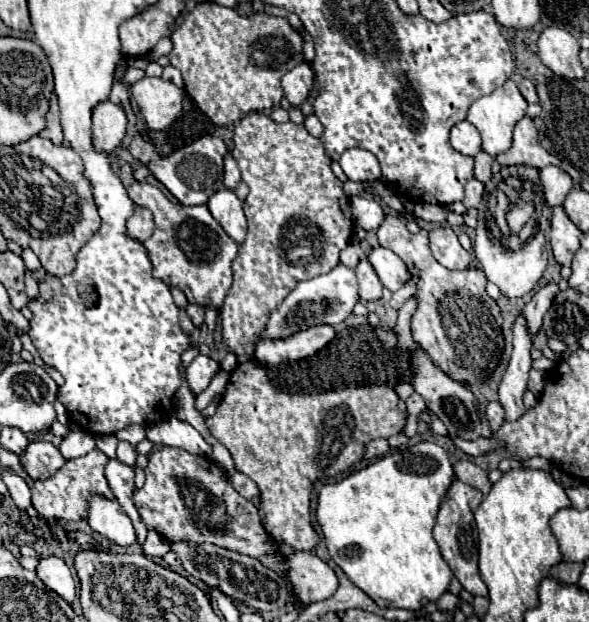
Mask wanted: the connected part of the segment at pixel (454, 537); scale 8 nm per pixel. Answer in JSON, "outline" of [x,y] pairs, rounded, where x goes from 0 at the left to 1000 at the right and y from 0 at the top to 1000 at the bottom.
{"outline":[[[772,772],[759,791],[759,801],[756,801],[749,820],[745,820],[735,859],[745,875],[752,900],[759,904],[759,910],[766,913],[772,929],[783,936],[783,942],[803,958],[827,961],[827,942],[820,939],[820,932],[813,926],[813,913],[810,913],[813,865],[810,865],[810,846],[806,846],[806,833],[803,833],[803,823],[813,817],[817,804],[820,804],[820,794],[813,788],[786,778],[783,772]]]}

